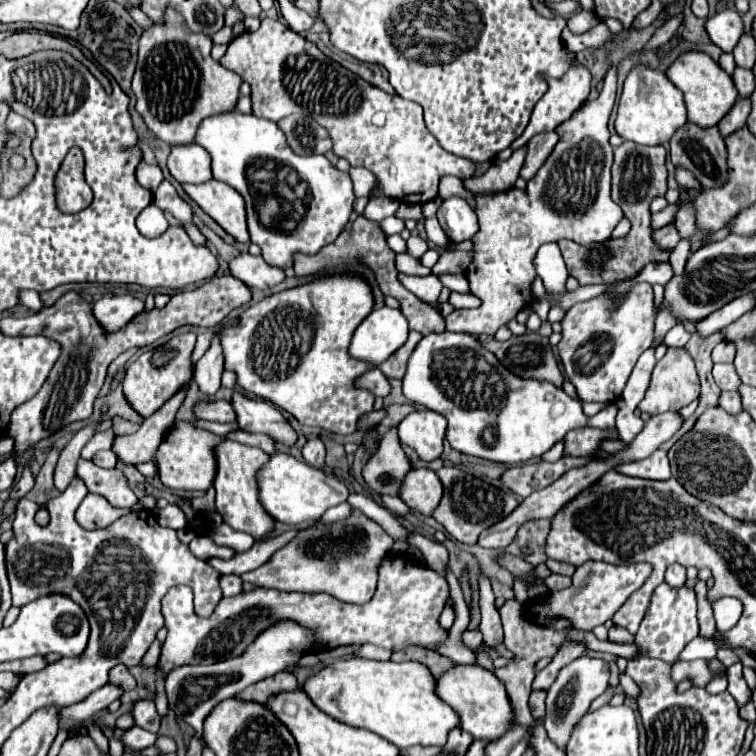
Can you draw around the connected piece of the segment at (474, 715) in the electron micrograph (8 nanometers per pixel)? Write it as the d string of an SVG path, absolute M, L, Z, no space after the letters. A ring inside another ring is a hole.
M457 665L453 671L447 671L437 679L437 693L461 715L461 729L475 739L497 741L515 723L513 705L509 701L505 685L493 671L487 671L479 665Z

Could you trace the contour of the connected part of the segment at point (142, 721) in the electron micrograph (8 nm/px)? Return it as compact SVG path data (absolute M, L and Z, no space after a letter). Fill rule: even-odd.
M149 699L135 701L133 707L131 707L131 715L133 715L135 725L139 725L139 727L151 731L151 733L157 733L157 729L159 729L159 713L157 713L153 701L149 701Z

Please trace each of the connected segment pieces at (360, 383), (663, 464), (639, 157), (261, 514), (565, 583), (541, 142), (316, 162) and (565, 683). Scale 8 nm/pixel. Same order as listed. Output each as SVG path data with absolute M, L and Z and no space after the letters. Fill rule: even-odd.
M375 367L375 369L371 369L371 371L365 371L361 377L357 377L357 387L361 387L361 389L367 389L367 391L371 391L373 395L377 395L377 397L385 397L385 395L389 395L389 381L387 381L387 377Z
M657 449L651 457L643 459L643 461L623 463L623 465L617 467L617 471L621 471L623 475L645 477L645 479L669 479L669 477L671 477L667 453L661 451L661 449Z
M625 141L615 149L615 165L613 165L613 183L611 197L623 209L625 217L631 221L631 231L621 239L607 239L603 243L579 245L569 239L561 239L559 247L571 277L575 277L581 285L587 283L613 283L617 279L631 277L639 273L649 261L667 261L669 251L661 249L653 239L651 227L651 211L649 203L657 195L665 195L667 191L667 167L665 167L665 149L661 145L645 147L637 143Z
M225 438L225 443L221 443L215 451L217 455L217 477L215 477L215 509L223 517L227 525L231 525L237 531L249 533L255 541L263 541L271 535L275 529L275 519L267 515L265 507L259 501L259 487L257 487L257 475L263 469L263 465L269 461L261 449L239 445Z
M549 575L549 577L545 579L545 583L547 583L553 591L561 591L561 589L571 587L571 577L565 577L565 575Z
M555 131L535 135L535 137L527 143L529 151L527 151L525 163L523 163L521 171L519 171L519 177L523 177L525 181L529 181L529 179L539 171L539 167L547 161L547 157L551 155L551 151L553 151L553 147L557 145L557 141L559 141L559 135L557 135Z
M239 111L223 113L207 117L195 139L203 149L209 151L213 159L213 177L217 181L223 181L231 185L235 191L239 191L245 200L247 226L251 233L251 243L257 243L261 247L261 255L269 265L275 267L291 267L295 253L315 255L325 245L333 243L337 235L345 229L353 215L353 183L347 171L339 171L335 165L329 163L325 155L297 155L285 141L285 135L279 131L277 123L259 119L255 115L241 115ZM291 171L297 173L297 181L291 181ZM267 199L273 199L279 205L279 211L275 217L269 215L257 215L257 205L267 205Z
M581 655L579 659L571 661L569 665L565 665L559 671L555 683L547 691L545 729L547 729L547 735L553 739L553 743L557 743L561 749L565 749L565 743L569 741L569 735L571 735L573 727L577 725L577 719L581 719L585 715L591 701L595 697L599 697L607 689L607 685L609 685L609 663L605 659Z

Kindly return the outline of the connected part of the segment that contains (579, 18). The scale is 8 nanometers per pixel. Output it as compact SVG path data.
M581 11L579 15L571 17L567 21L567 27L573 31L573 33L587 33L593 25L599 23L599 17L595 13L587 13L587 11Z

